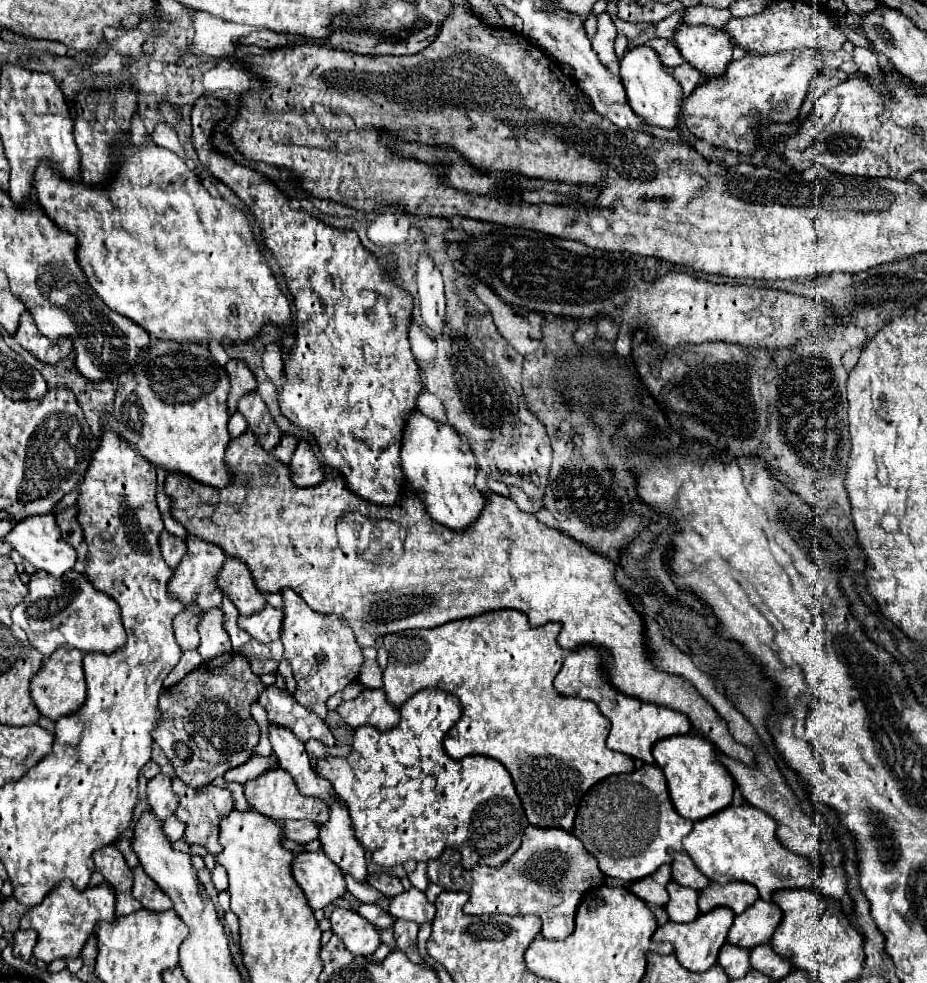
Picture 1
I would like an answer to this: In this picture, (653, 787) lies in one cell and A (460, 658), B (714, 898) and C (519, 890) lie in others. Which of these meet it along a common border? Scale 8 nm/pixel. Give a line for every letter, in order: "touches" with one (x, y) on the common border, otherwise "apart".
A: touches (590, 787)
B: apart
C: touches (588, 852)

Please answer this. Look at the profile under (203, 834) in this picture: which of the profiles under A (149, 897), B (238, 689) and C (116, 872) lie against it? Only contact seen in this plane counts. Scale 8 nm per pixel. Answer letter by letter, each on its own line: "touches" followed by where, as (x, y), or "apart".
A: apart
B: touches (183, 782)
C: apart

